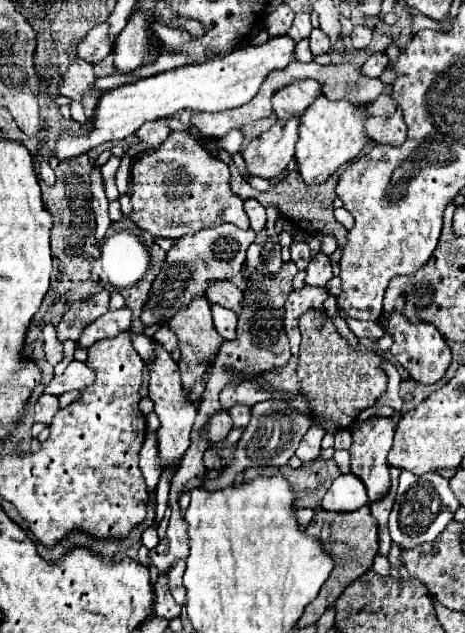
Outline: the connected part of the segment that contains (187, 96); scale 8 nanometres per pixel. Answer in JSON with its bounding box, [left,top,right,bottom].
[54,36,296,160]

